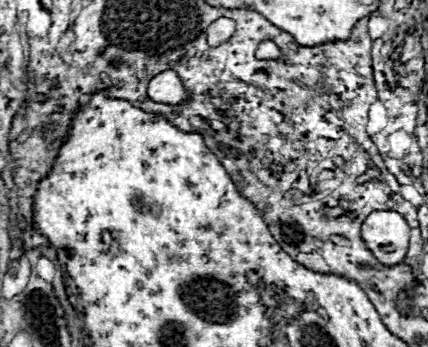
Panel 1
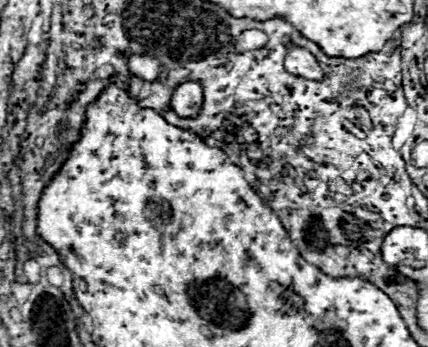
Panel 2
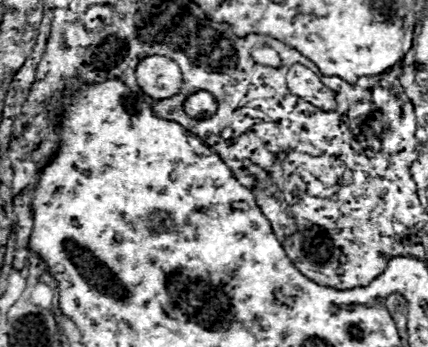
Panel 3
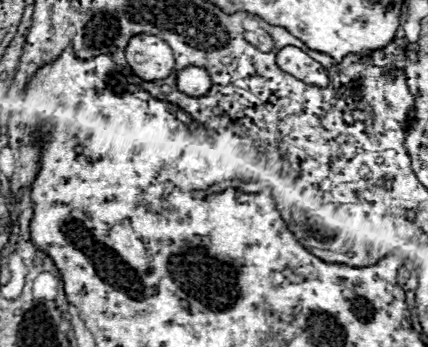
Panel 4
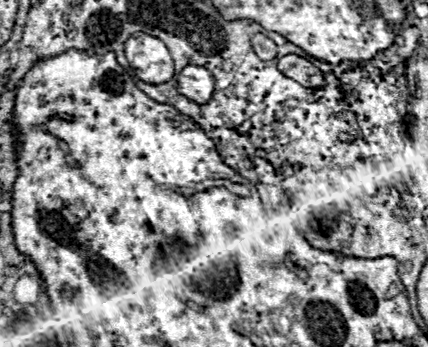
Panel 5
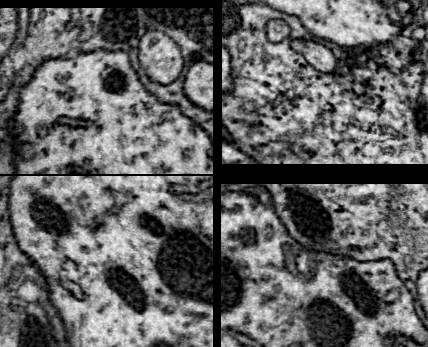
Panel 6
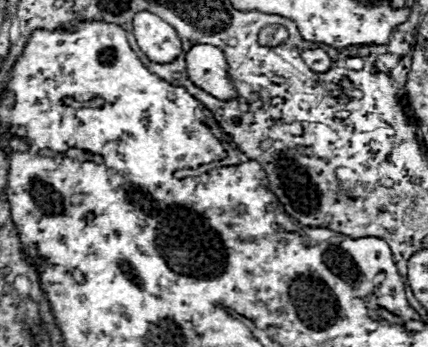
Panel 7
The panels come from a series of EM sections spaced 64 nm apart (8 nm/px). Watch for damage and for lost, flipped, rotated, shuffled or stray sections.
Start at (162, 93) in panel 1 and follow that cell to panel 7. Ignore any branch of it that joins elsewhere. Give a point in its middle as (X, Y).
(207, 65)

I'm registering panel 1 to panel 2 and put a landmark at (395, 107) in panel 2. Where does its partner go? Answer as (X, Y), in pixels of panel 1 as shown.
(369, 96)

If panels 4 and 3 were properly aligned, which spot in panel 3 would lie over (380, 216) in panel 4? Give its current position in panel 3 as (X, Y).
(387, 241)

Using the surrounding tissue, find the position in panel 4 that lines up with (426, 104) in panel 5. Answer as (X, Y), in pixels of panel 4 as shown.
(427, 99)

